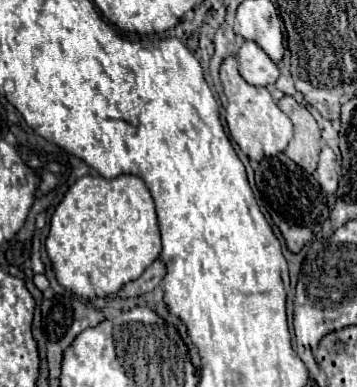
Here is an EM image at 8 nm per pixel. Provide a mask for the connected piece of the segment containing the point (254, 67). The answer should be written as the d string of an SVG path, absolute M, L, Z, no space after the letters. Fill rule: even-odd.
M244 41L236 53L238 71L250 85L274 85L280 77L278 65L254 43Z

